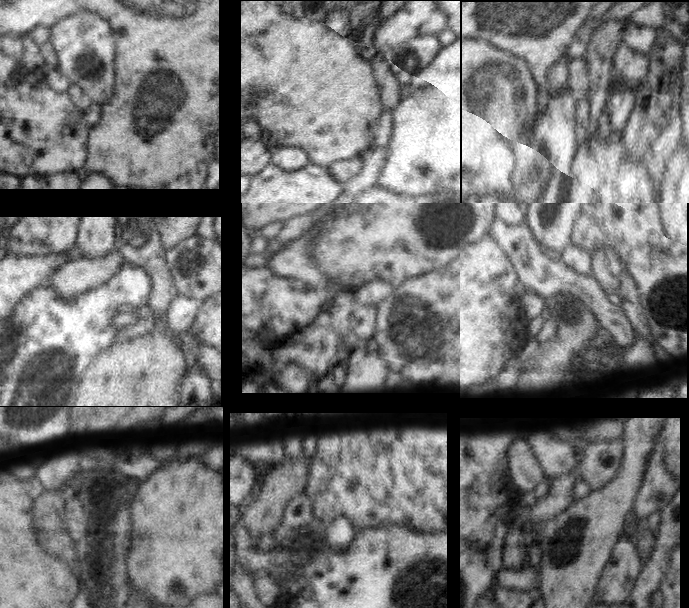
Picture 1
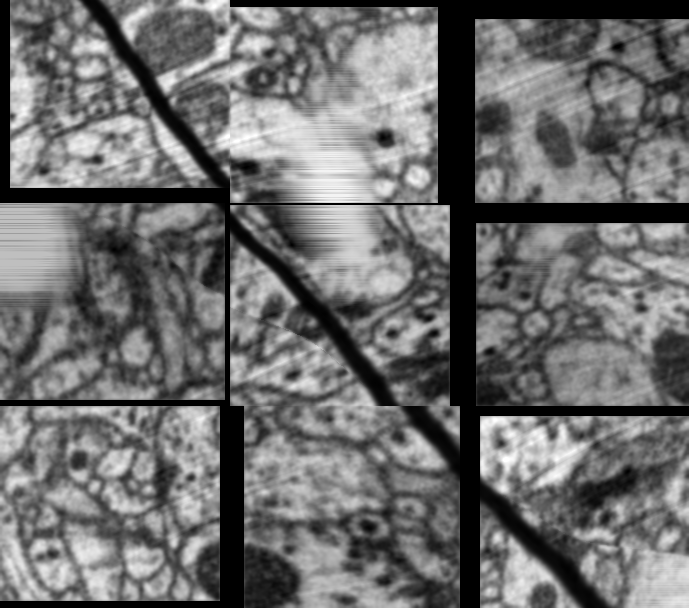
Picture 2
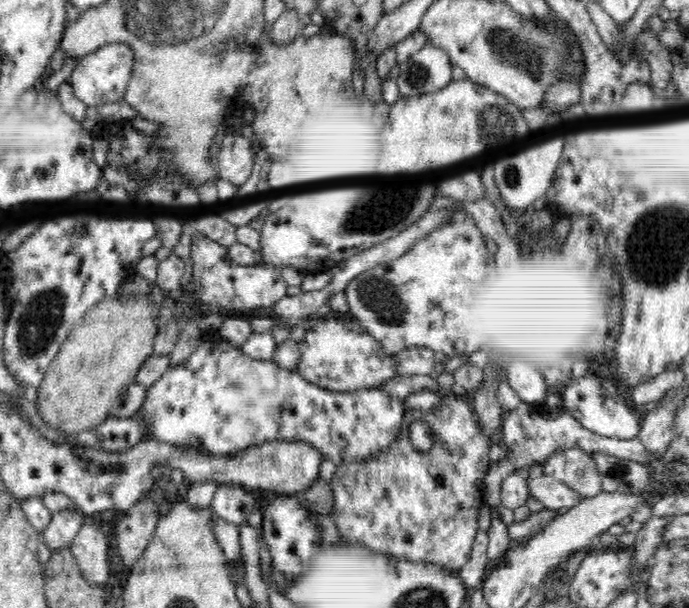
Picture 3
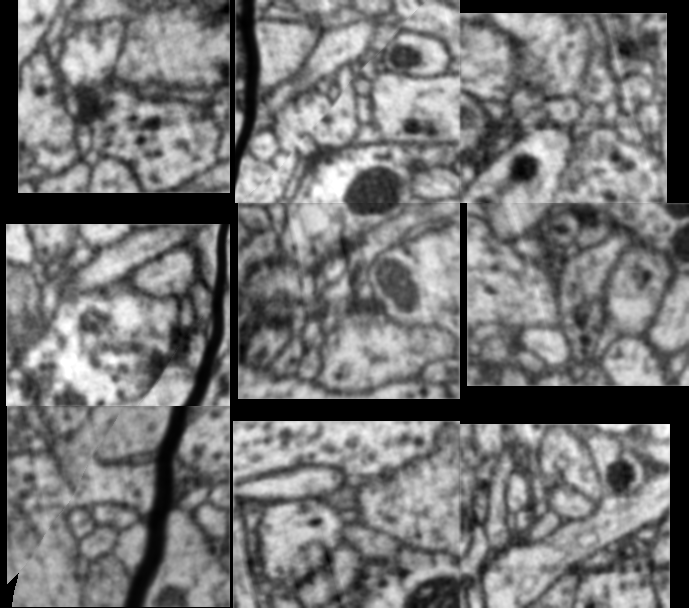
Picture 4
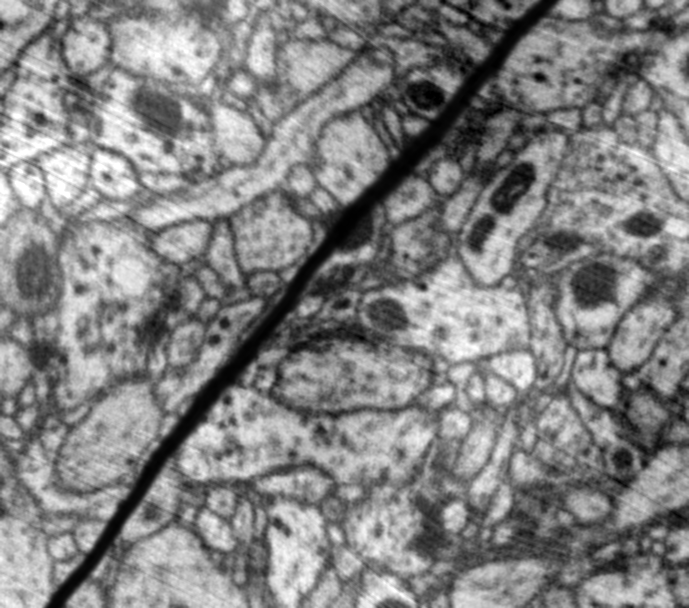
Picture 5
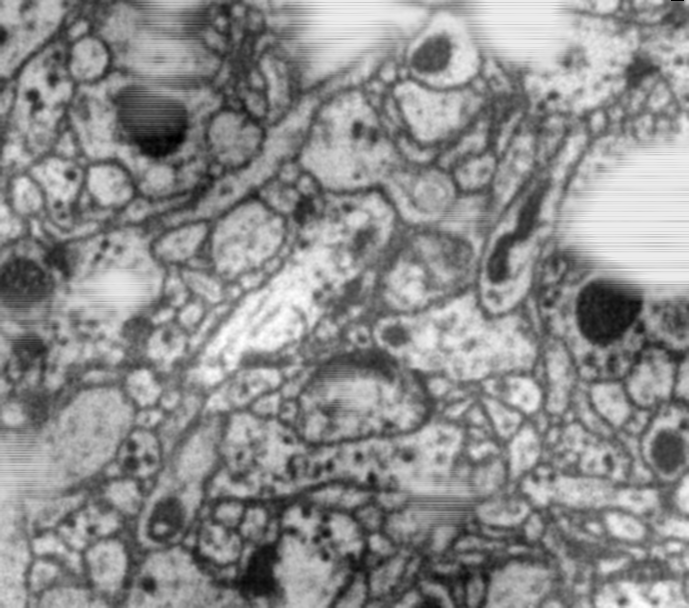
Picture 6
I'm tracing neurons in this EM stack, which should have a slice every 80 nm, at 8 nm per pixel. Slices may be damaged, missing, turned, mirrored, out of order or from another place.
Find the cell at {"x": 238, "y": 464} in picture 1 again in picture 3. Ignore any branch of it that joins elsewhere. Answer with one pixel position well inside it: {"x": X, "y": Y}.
{"x": 234, "y": 503}

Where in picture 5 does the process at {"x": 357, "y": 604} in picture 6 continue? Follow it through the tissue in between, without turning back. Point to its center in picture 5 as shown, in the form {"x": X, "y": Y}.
{"x": 328, "y": 588}

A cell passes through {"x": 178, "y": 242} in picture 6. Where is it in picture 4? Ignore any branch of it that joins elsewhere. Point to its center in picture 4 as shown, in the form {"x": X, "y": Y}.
{"x": 172, "y": 274}

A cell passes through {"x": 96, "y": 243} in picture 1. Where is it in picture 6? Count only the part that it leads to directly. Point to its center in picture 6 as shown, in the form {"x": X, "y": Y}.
{"x": 111, "y": 185}

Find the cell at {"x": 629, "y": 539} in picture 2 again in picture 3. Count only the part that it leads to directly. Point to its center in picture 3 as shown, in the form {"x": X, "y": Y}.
{"x": 62, "y": 528}

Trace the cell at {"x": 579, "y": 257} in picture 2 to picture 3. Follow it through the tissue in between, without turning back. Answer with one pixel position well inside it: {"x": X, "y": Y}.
{"x": 169, "y": 229}

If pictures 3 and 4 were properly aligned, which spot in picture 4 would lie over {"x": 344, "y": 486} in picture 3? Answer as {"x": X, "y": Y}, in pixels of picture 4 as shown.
{"x": 357, "y": 484}

